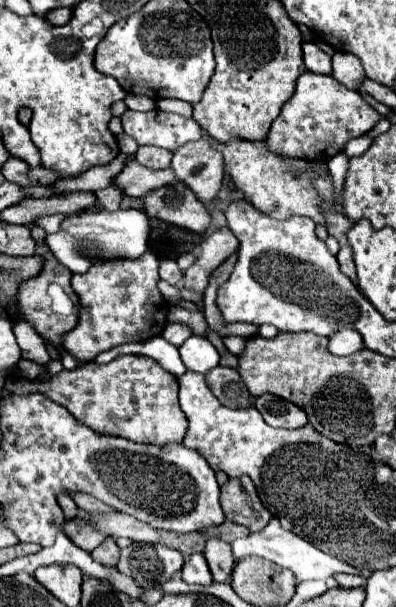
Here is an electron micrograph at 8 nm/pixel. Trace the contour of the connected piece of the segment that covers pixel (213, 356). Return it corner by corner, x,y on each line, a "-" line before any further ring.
191,335
179,347
179,353
181,353
185,367
189,371
195,371
195,373
207,373
219,365
219,353
205,337

